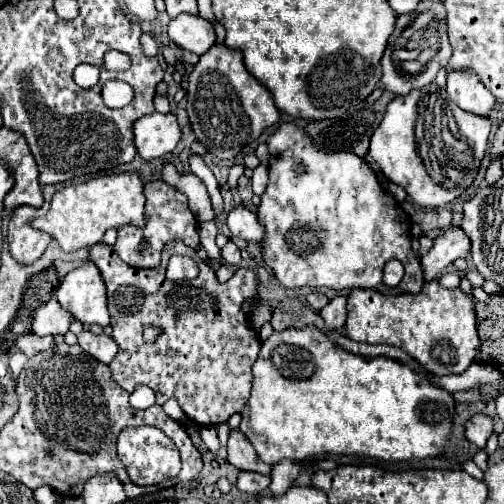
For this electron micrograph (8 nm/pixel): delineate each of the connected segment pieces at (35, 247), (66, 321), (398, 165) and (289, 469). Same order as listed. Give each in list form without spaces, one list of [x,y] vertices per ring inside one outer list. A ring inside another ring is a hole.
[[[28,205],[14,209],[14,215],[8,227],[8,245],[10,245],[12,257],[22,265],[30,265],[38,261],[52,241],[48,233],[36,231],[30,227],[30,217],[38,217],[40,211],[42,209],[28,207]]]
[[[50,299],[48,303],[44,303],[42,307],[36,309],[32,331],[40,337],[64,335],[70,327],[70,321],[72,321],[72,313],[62,309],[62,305],[56,299]]]
[[[415,89],[408,93],[406,97],[394,97],[384,113],[382,123],[374,131],[370,139],[370,157],[380,165],[384,177],[396,185],[400,185],[408,197],[422,209],[440,209],[454,201],[470,185],[470,181],[463,181],[461,185],[453,190],[444,189],[438,183],[432,181],[428,171],[424,171],[424,163],[416,151],[416,137],[414,135],[414,126],[418,119],[418,101],[420,101],[423,92]]]
[[[284,461],[284,463],[276,465],[276,467],[272,467],[272,483],[268,487],[270,493],[272,495],[286,493],[294,485],[294,481],[296,481],[298,475],[300,475],[300,465],[298,463]]]

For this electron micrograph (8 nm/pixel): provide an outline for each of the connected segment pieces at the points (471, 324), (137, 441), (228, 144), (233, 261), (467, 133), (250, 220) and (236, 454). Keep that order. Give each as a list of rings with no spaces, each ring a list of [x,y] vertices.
[[[438,281],[424,283],[420,295],[396,295],[386,299],[374,289],[352,289],[348,295],[346,335],[370,345],[394,345],[404,349],[432,375],[464,373],[478,355],[474,299],[460,289],[444,289]]]
[[[124,429],[118,435],[118,457],[124,463],[130,481],[136,485],[158,485],[180,473],[180,455],[174,443],[158,429]]]
[[[214,45],[200,57],[190,73],[186,101],[188,119],[194,127],[196,139],[218,159],[236,159],[246,145],[256,141],[264,129],[276,125],[280,119],[272,93],[246,71],[240,51],[224,45]]]
[[[228,241],[228,243],[222,247],[222,259],[224,259],[224,263],[230,265],[230,267],[238,265],[238,263],[240,263],[240,249],[238,249],[232,241]]]
[[[448,103],[448,107],[452,109],[456,121],[458,121],[458,129],[460,135],[470,147],[474,154],[475,166],[471,171],[479,168],[481,160],[486,152],[486,145],[488,145],[488,137],[491,131],[491,122],[488,117],[480,117],[480,115],[472,115],[462,111],[456,103]]]
[[[234,207],[228,217],[226,217],[228,229],[234,237],[240,237],[248,243],[254,243],[258,247],[262,247],[262,239],[264,239],[264,225],[260,225],[258,217],[254,211],[246,209],[246,207]]]
[[[232,429],[230,439],[228,439],[228,461],[246,471],[256,471],[262,475],[270,475],[270,467],[258,459],[258,453],[250,439],[242,435],[240,429]]]

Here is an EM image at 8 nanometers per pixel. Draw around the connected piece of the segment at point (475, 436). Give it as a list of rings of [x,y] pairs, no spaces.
[[[482,413],[472,415],[472,419],[466,423],[466,437],[478,447],[484,447],[492,433],[494,433],[494,421],[488,415],[482,415]]]

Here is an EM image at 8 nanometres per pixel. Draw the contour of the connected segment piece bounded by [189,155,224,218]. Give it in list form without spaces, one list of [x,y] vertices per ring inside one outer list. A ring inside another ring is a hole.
[[[191,155],[189,157],[189,164],[191,171],[196,174],[206,185],[208,194],[211,199],[212,208],[215,213],[215,218],[219,218],[224,213],[223,199],[220,194],[220,186],[211,171],[211,169],[205,164],[201,156]]]

